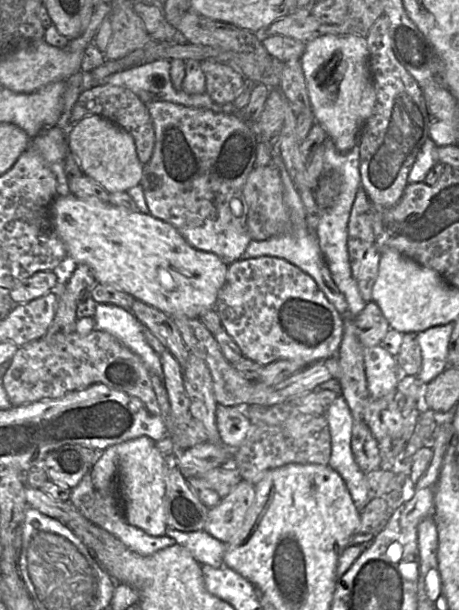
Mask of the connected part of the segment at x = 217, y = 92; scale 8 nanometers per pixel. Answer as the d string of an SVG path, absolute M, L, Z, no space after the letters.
M215 61L201 62L205 92L218 104L233 102L244 83L244 77L232 67Z

